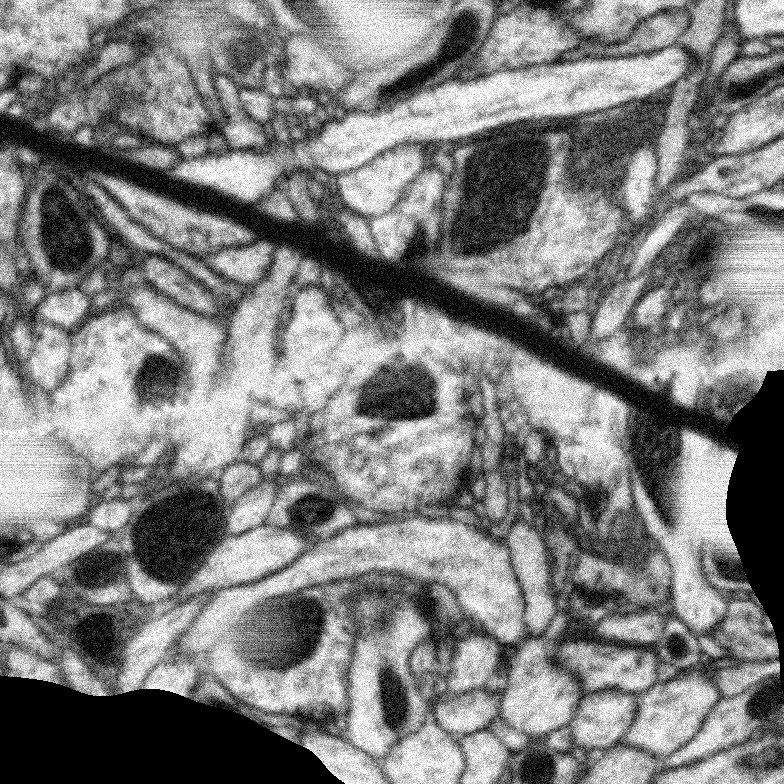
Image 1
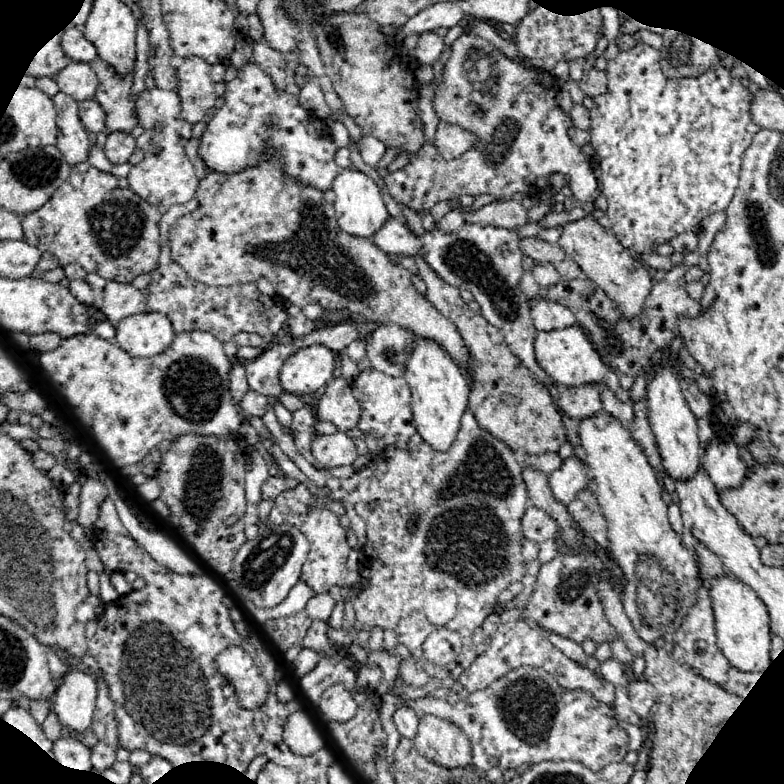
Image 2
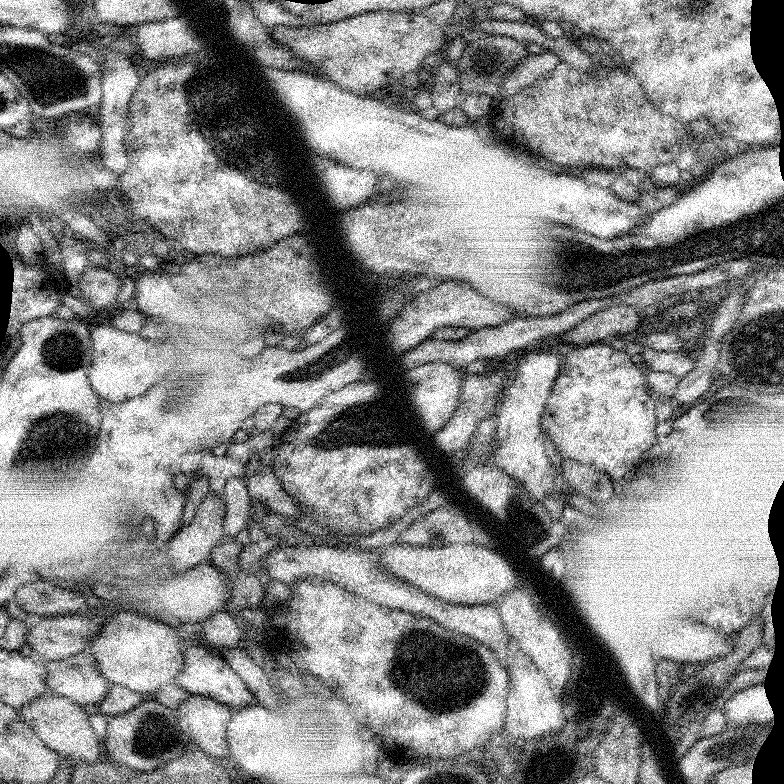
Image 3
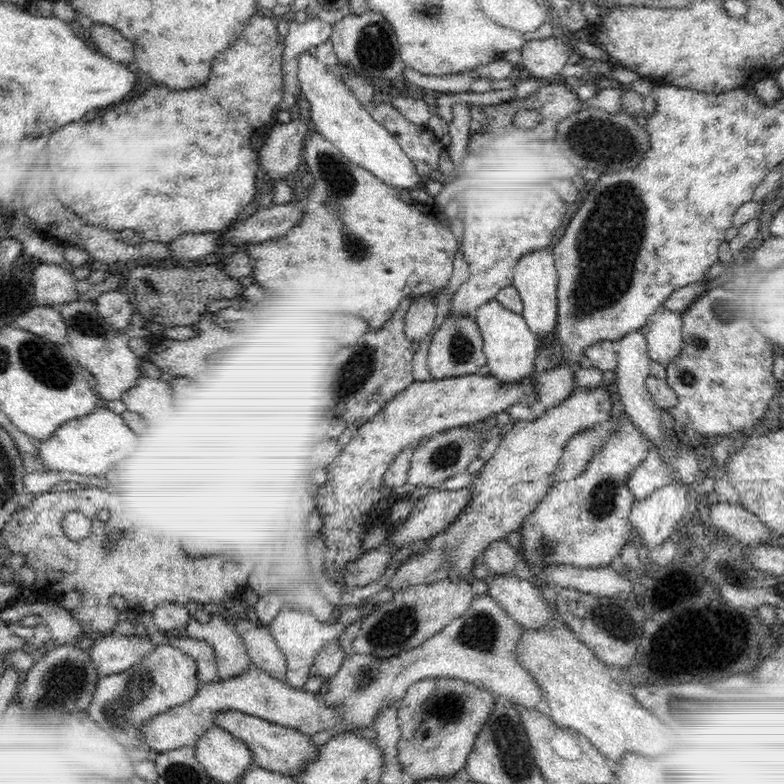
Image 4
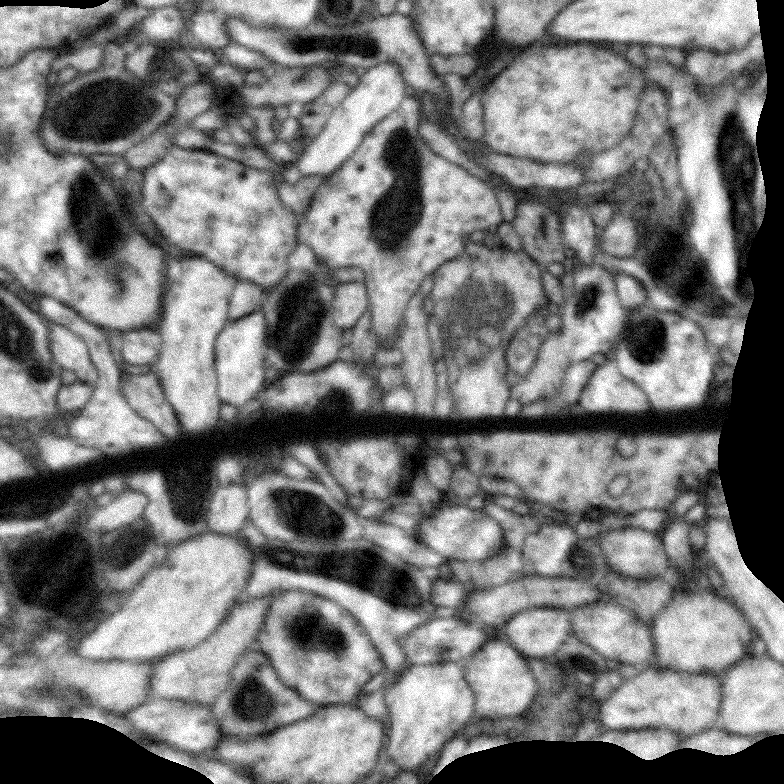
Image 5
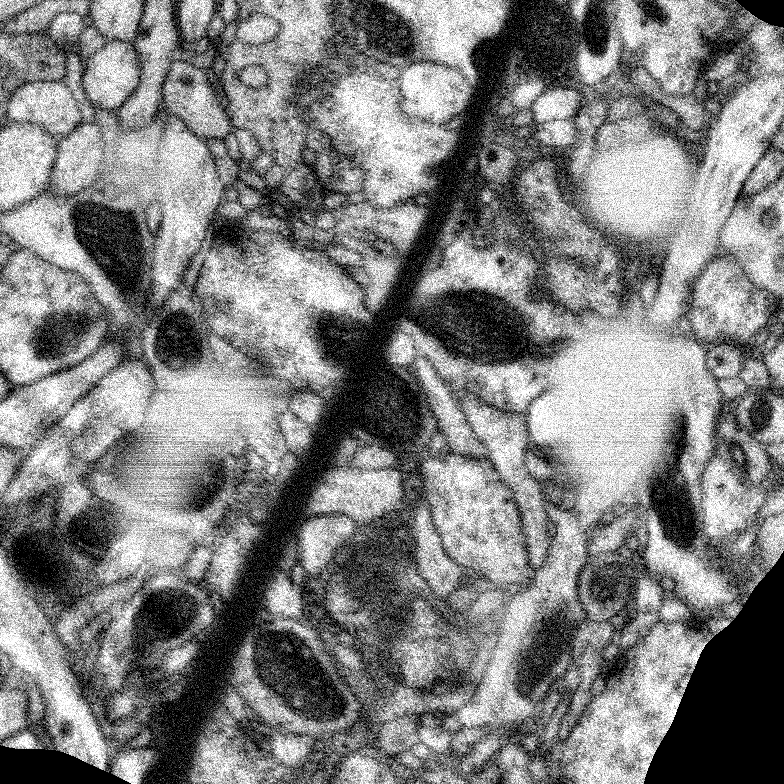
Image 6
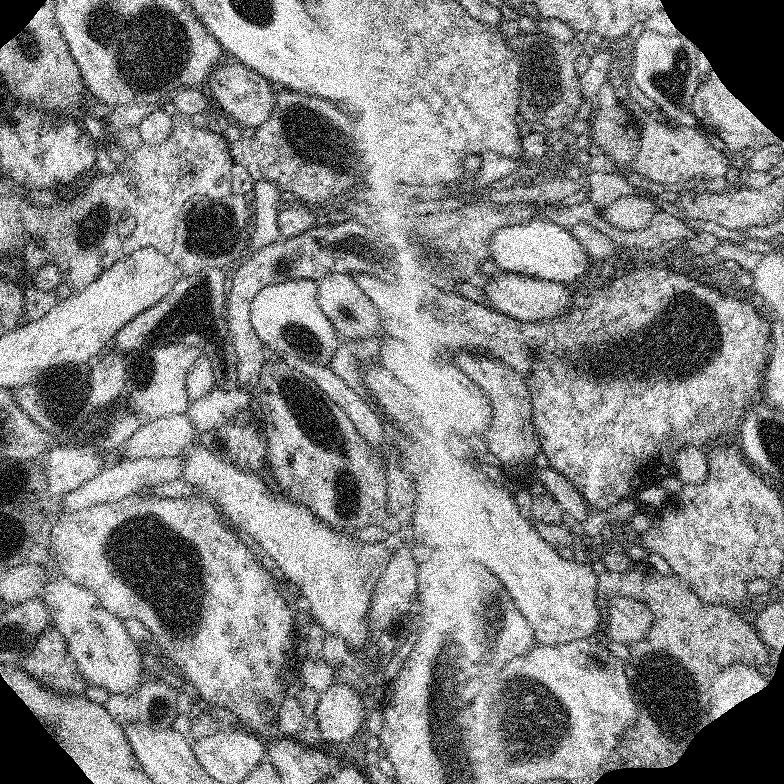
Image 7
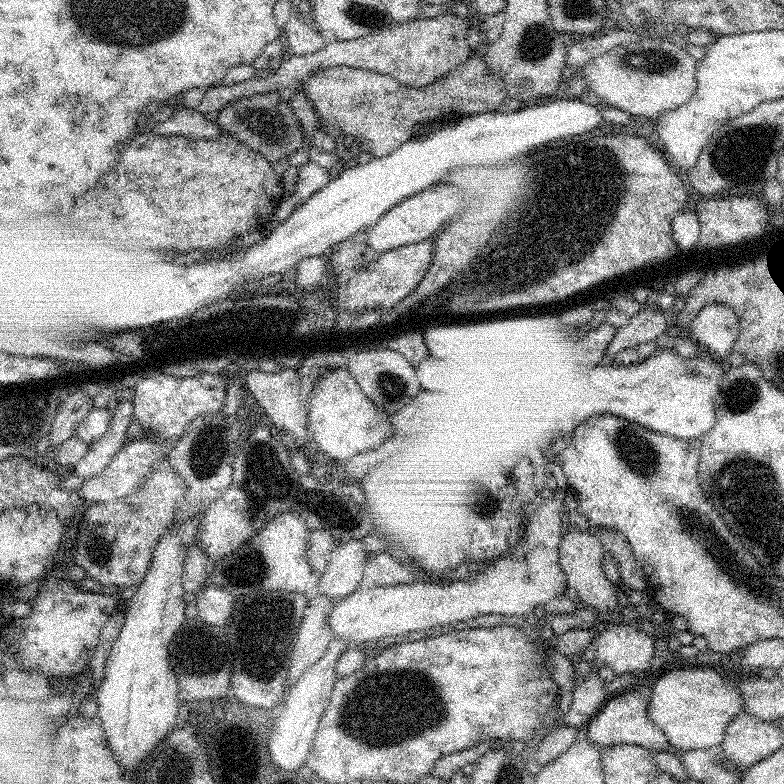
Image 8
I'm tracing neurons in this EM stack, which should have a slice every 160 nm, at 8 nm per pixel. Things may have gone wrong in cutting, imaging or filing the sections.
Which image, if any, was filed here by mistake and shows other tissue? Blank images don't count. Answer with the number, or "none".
2

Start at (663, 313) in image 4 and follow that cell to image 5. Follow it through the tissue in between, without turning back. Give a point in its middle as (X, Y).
(69, 351)

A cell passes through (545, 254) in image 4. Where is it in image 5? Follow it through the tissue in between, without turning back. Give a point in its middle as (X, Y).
(185, 366)

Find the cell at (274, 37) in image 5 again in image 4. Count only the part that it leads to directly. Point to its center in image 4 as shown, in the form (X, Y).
(282, 152)

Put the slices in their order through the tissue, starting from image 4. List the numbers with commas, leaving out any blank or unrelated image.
4, 5, 6, 1, 3, 8, 7

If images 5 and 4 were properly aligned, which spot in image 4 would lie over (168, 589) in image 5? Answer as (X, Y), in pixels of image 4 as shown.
(570, 661)

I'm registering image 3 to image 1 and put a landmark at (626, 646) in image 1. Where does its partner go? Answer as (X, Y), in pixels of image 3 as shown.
(74, 624)

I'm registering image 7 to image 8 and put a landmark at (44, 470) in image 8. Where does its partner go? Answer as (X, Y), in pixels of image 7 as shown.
(108, 120)

